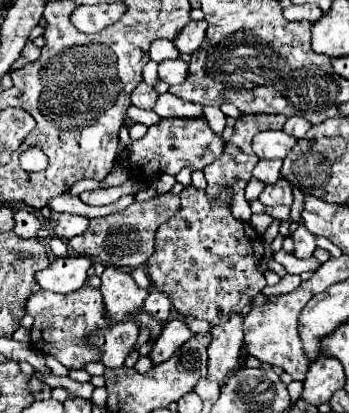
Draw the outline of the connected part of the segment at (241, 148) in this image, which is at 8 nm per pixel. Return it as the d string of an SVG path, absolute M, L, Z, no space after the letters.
M243 114L237 124L235 124L235 134L233 138L227 142L227 148L225 152L221 154L221 158L217 158L211 166L207 166L203 172L205 172L205 178L207 178L207 198L211 200L217 200L217 196L223 192L223 190L231 190L231 212L237 220L243 220L243 222L249 222L251 218L251 210L249 210L249 202L245 200L243 192L245 192L245 186L251 178L251 170L255 168L255 164L259 162L259 158L255 156L255 152L251 150L251 140L257 132L261 130L281 130L283 124L285 124L285 116L281 114Z

